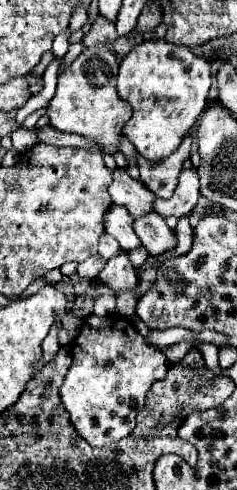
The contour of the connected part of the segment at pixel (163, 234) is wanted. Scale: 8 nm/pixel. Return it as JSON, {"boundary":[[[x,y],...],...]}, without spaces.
{"boundary":[[[149,213],[135,221],[135,233],[141,239],[141,245],[149,251],[149,255],[161,255],[165,251],[175,249],[177,239],[161,215]]]}

